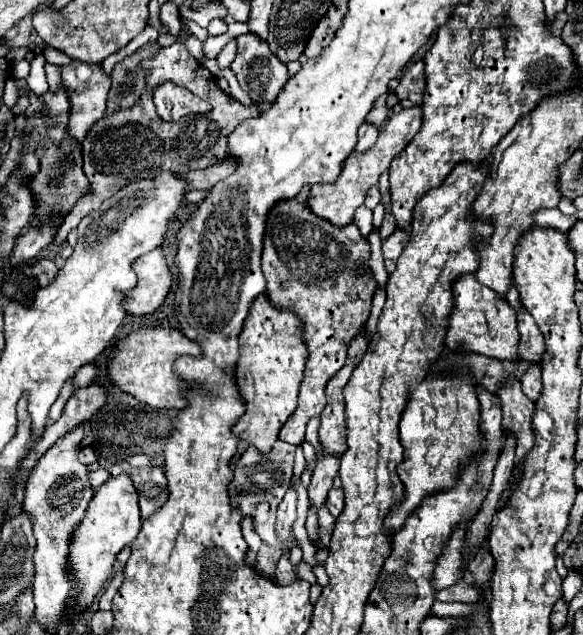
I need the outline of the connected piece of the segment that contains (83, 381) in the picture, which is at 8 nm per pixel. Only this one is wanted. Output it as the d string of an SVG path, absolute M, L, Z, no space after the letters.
M96 362L82 366L82 370L78 370L78 374L74 376L74 388L88 386L96 378L96 374L98 374L98 364Z

